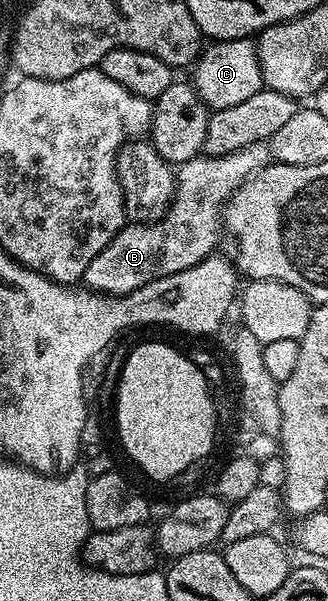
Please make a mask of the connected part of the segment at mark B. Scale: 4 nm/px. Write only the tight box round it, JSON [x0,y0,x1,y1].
[82,143,272,297]

